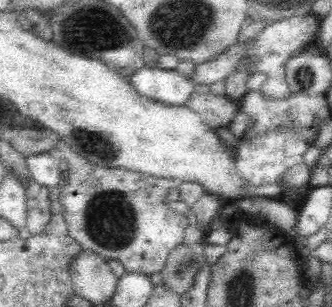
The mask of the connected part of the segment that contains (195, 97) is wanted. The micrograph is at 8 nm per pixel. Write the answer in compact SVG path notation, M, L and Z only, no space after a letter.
M193 92L184 106L200 114L210 129L216 126L228 126L234 116L241 111L238 101L228 95Z

